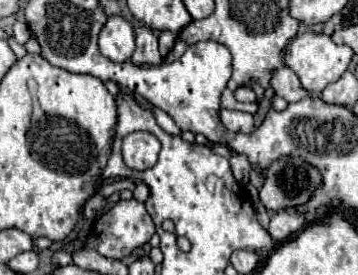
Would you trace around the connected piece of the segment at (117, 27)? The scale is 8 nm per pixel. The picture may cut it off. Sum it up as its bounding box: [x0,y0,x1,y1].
[100,17,134,63]

